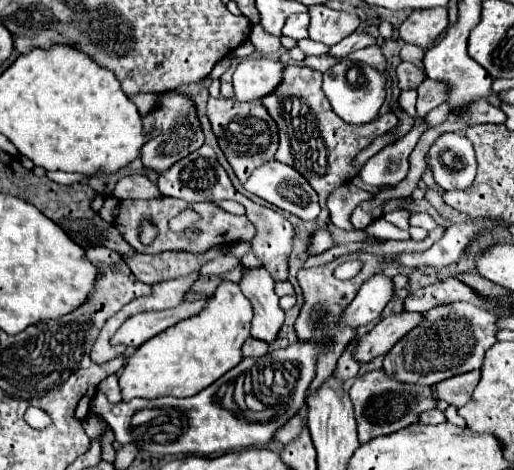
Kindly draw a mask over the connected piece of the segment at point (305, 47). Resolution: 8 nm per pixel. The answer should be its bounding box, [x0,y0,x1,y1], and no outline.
[297,38,329,54]

